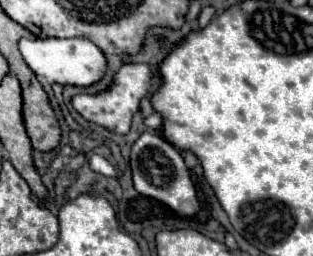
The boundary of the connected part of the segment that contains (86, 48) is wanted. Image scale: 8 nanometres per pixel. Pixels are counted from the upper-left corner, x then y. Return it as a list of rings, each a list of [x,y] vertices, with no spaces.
[[[58,37],[20,39],[20,53],[24,61],[28,63],[28,67],[36,75],[42,75],[48,83],[88,87],[96,83],[106,71],[104,53],[92,41],[82,39],[82,37],[76,37],[76,39],[58,39]]]

